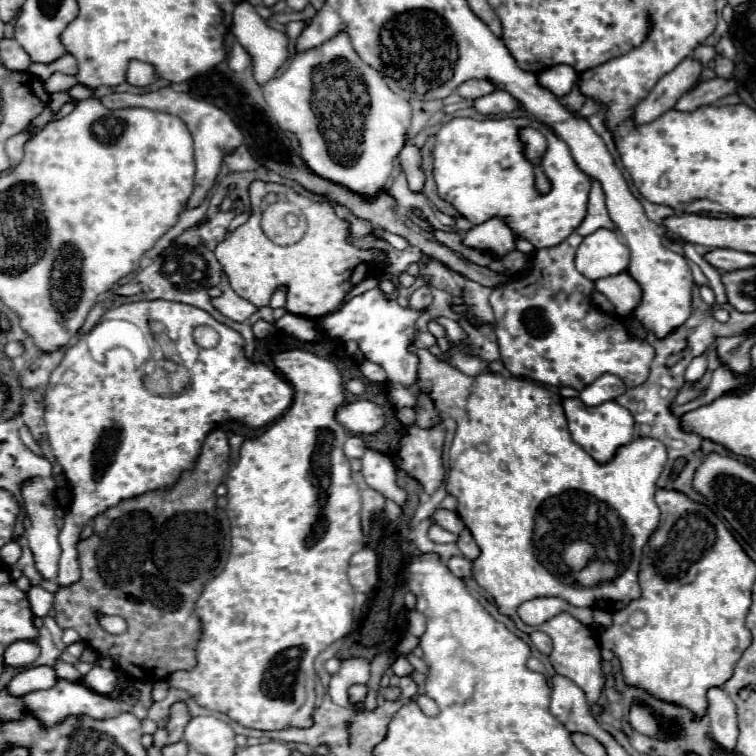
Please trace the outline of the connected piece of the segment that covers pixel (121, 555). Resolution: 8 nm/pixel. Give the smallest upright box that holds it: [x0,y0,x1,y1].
[54,429,232,683]

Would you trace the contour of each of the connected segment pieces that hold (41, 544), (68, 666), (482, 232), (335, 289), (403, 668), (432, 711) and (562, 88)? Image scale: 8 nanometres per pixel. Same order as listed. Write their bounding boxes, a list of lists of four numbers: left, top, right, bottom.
[[24,481,62,581],[54,659,82,681],[464,219,516,255],[216,181,398,319],[392,655,414,677],[416,695,440,715],[538,65,578,97]]

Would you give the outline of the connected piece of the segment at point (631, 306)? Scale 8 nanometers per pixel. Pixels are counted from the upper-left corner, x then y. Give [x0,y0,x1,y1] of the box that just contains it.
[596,271,640,317]

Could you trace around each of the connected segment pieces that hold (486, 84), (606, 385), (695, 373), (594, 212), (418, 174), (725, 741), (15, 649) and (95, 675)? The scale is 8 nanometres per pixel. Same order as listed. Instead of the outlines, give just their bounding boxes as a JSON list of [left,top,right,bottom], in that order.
[[456,79,494,99],[580,373,628,407],[686,353,708,381],[576,179,616,237],[398,137,424,191],[708,687,738,749],[4,639,40,669],[84,665,118,695]]

